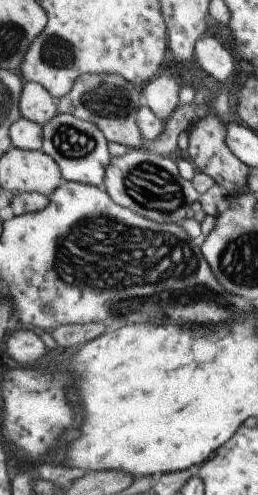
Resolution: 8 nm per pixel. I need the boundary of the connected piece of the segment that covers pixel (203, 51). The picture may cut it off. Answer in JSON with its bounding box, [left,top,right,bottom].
[195,37,234,81]

